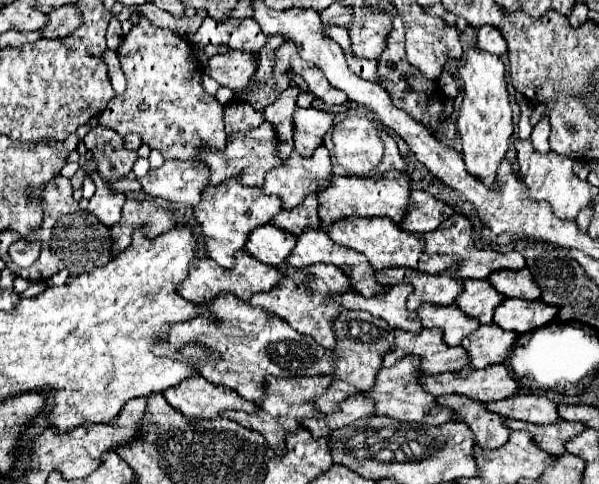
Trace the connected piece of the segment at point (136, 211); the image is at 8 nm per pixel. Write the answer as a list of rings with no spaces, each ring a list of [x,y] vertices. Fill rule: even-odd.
[[[127,199],[123,205],[123,213],[119,223],[111,227],[111,239],[115,239],[115,247],[111,247],[111,255],[119,255],[129,243],[135,229],[141,229],[141,233],[147,239],[155,239],[157,235],[169,231],[175,225],[173,213],[159,209],[153,199],[133,201]]]

